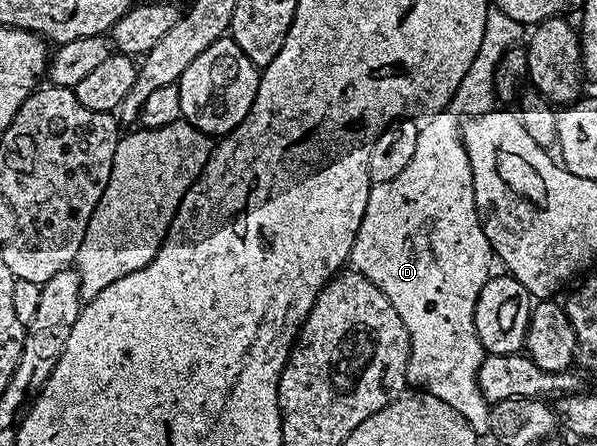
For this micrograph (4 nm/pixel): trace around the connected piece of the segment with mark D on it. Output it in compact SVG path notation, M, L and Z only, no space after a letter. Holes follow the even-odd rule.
M422 144L414 153L407 163L401 174L395 175L395 179L387 183L379 183L372 186L367 199L367 211L363 211L363 223L359 223L359 231L355 235L355 243L349 252L348 264L358 273L362 273L387 299L391 299L391 307L399 311L399 319L403 319L403 327L407 327L409 332L409 362L405 372L406 382L414 390L430 393L435 399L441 399L441 393L449 393L449 385L433 385L433 381L457 381L457 377L469 377L477 379L477 372L481 366L481 360L487 356L484 349L479 343L479 335L475 335L475 303L479 299L479 291L483 291L483 283L487 283L491 276L489 268L495 265L495 254L493 248L489 245L487 235L481 226L481 220L475 207L475 191L473 190L473 176L471 175L471 163L467 159L467 151L461 147L456 150L450 159L448 152L444 148L436 149L433 145ZM428 349L441 349L438 353L429 354Z

